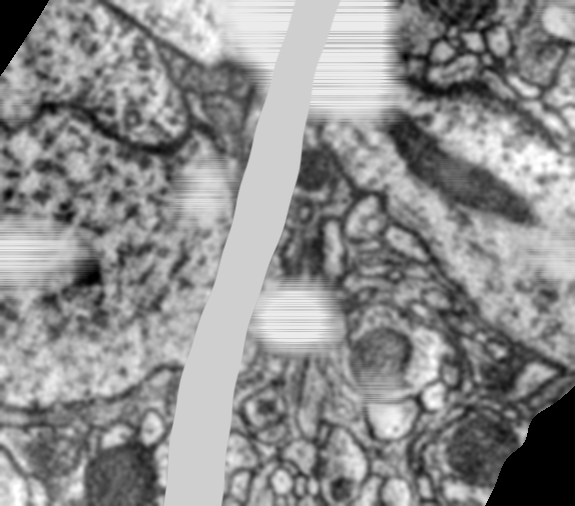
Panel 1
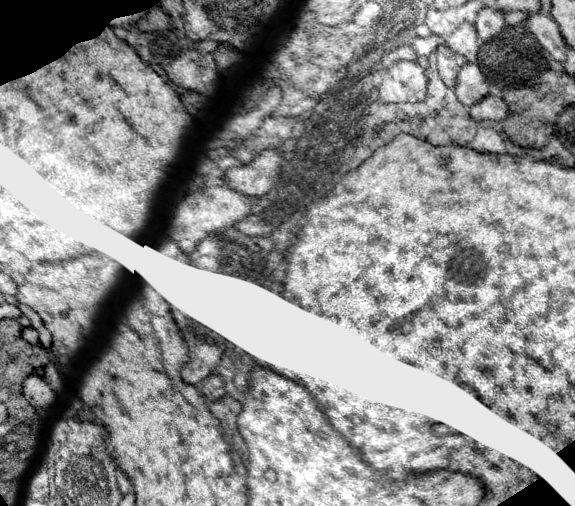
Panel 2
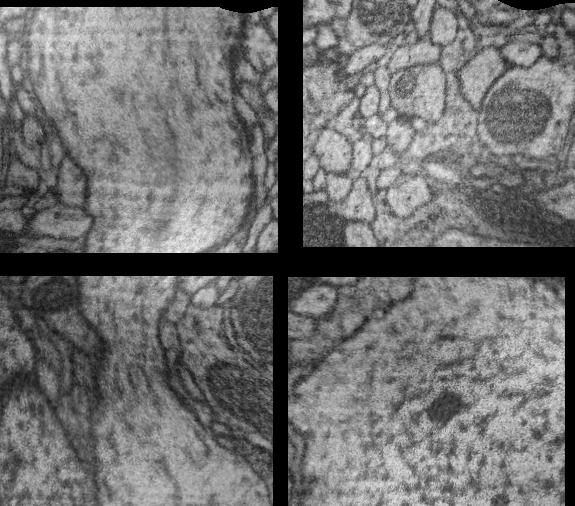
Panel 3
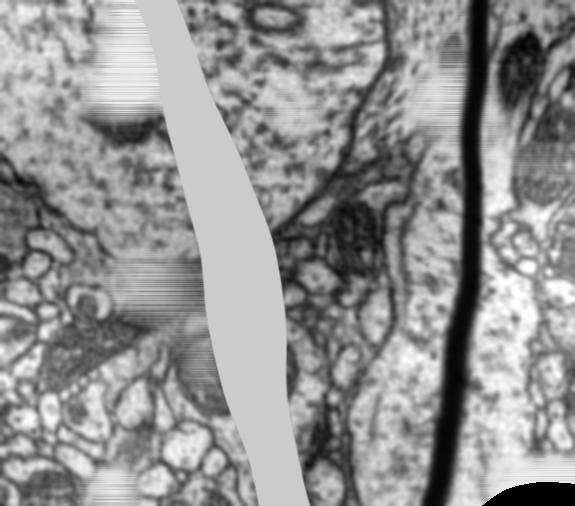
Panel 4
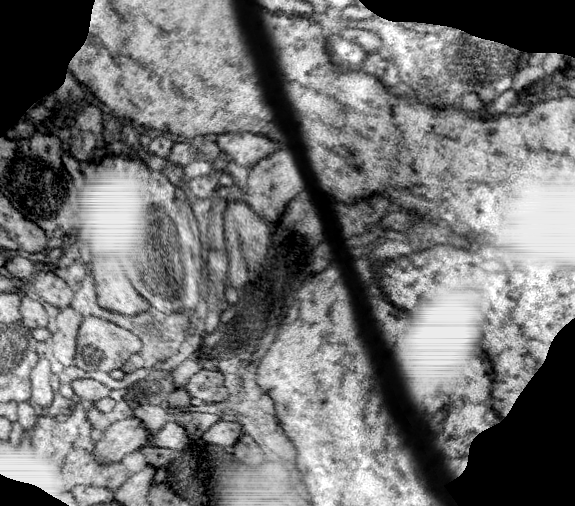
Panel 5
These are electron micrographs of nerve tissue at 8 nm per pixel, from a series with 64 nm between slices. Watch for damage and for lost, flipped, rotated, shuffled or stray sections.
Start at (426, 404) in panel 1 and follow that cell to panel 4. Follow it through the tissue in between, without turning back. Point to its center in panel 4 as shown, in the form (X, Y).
(182, 447)

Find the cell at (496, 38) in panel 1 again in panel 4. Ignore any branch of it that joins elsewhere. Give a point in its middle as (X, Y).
(559, 290)

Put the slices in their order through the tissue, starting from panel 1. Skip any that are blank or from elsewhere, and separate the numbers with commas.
1, 3, 5, 2, 4

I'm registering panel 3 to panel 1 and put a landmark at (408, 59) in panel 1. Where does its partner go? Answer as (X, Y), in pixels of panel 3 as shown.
(174, 316)

